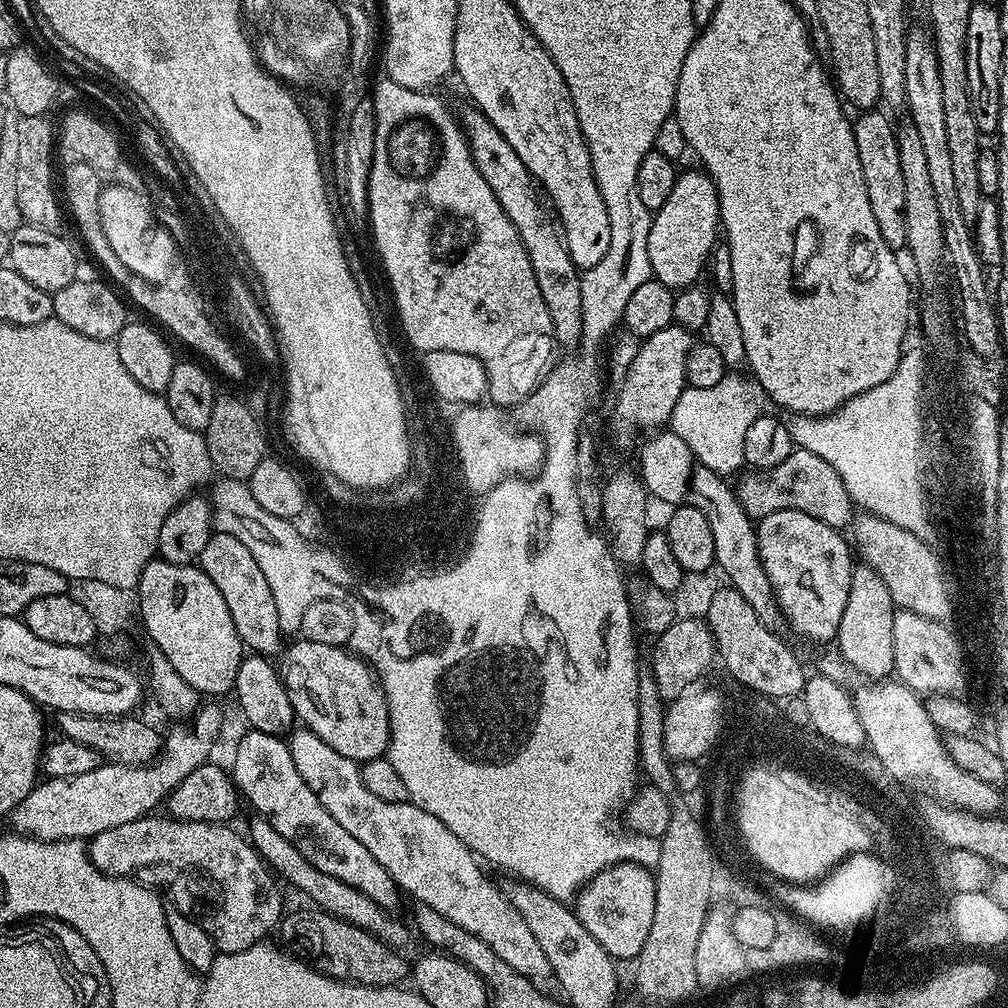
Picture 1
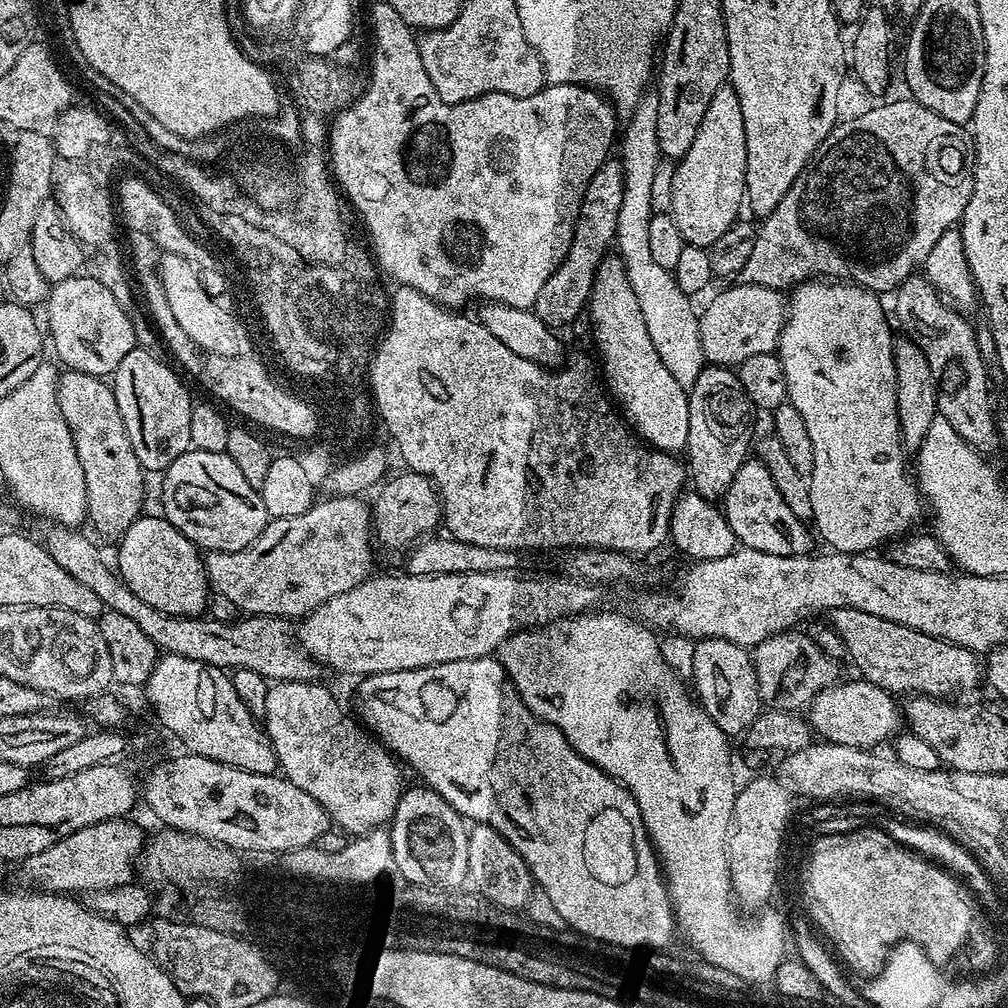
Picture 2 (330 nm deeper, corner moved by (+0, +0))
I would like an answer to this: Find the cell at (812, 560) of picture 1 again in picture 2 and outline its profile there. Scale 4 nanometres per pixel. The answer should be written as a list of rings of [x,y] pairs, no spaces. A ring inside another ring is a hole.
[[[759,458],[745,460],[738,474],[734,474],[734,482],[730,482],[730,490],[722,501],[722,511],[728,519],[730,530],[745,548],[779,556],[807,556],[813,551],[813,533],[809,525],[795,517],[793,511],[786,506],[770,470]]]

